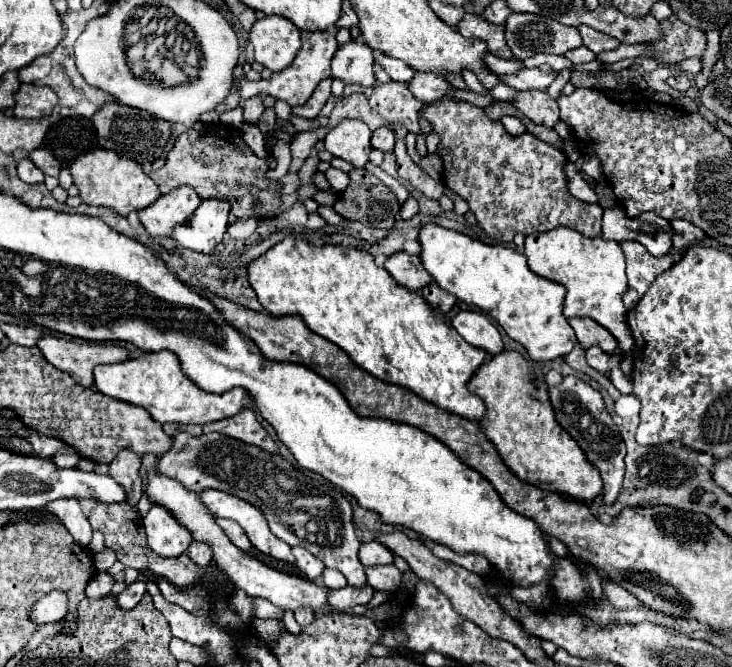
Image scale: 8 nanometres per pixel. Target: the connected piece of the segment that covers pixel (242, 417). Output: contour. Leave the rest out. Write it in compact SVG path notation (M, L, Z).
M244 408L244 412L240 412L238 416L230 416L228 420L218 420L216 424L204 424L204 432L220 432L236 440L242 440L246 444L254 444L262 450L268 450L274 454L278 452L276 442L256 420L256 414L248 408Z

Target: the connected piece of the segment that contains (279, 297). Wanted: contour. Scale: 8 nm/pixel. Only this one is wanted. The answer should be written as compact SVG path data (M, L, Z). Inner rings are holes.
M288 236L266 254L252 260L248 266L248 282L254 288L260 304L276 318L298 314L306 326L322 338L340 346L360 368L368 374L412 390L424 400L464 416L468 420L480 420L484 416L484 402L470 394L466 384L486 358L482 348L468 344L444 318L438 308L432 308L418 292L406 290L384 270L374 264L374 258L356 248L310 246L304 238Z

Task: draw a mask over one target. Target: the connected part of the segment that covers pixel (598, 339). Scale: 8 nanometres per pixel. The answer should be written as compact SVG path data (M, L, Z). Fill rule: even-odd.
M572 318L568 322L574 328L576 338L584 350L588 350L590 346L600 346L606 354L612 354L618 348L618 342L614 340L614 336L598 322L588 318Z

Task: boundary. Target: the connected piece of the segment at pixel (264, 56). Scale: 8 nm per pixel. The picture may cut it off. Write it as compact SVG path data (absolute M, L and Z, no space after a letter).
M280 16L256 20L250 30L250 42L254 44L254 60L272 72L292 64L302 46L300 30Z

